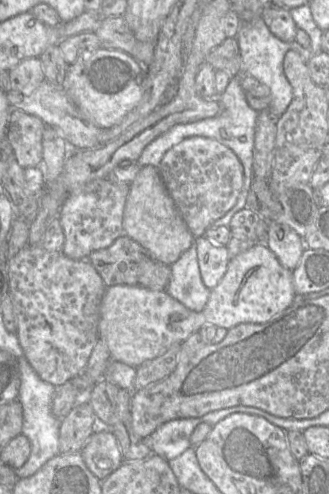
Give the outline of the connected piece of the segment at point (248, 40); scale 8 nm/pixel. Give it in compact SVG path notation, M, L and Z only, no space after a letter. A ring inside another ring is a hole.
M256 16L249 21L240 20L236 39L242 59L242 71L270 89L271 102L268 111L274 118L278 118L286 111L293 98L292 86L287 80L283 69L286 52L289 50L297 51L305 62L308 61L312 52L311 49L303 47L296 40L285 42L277 38L261 17Z

